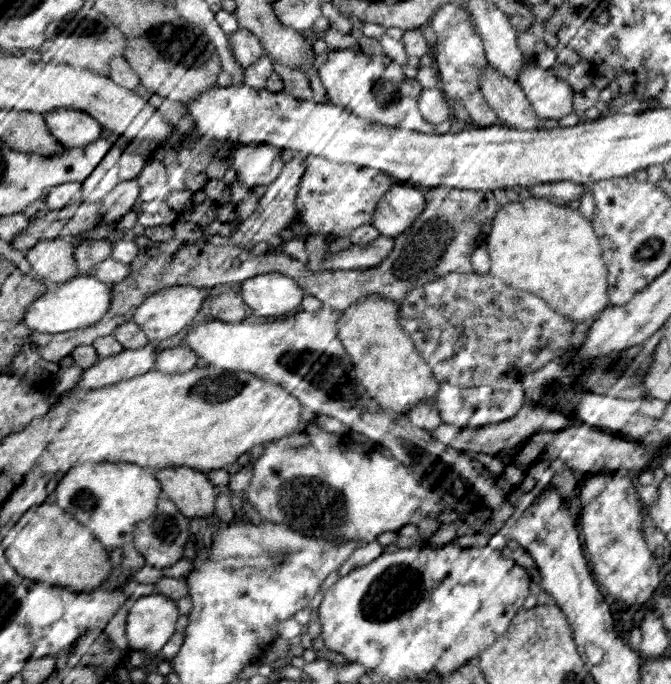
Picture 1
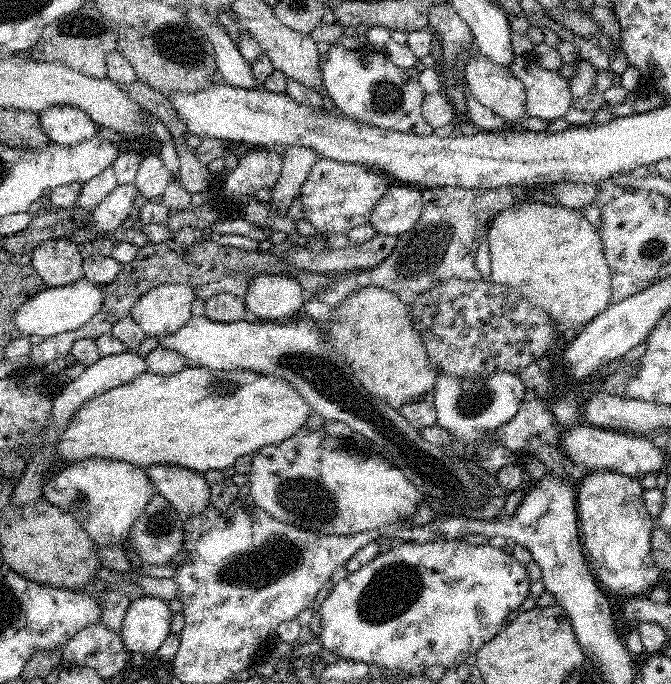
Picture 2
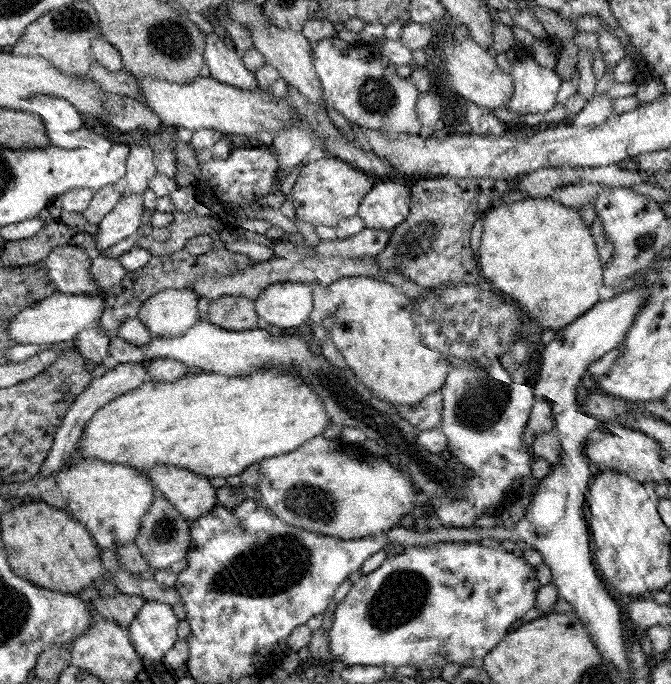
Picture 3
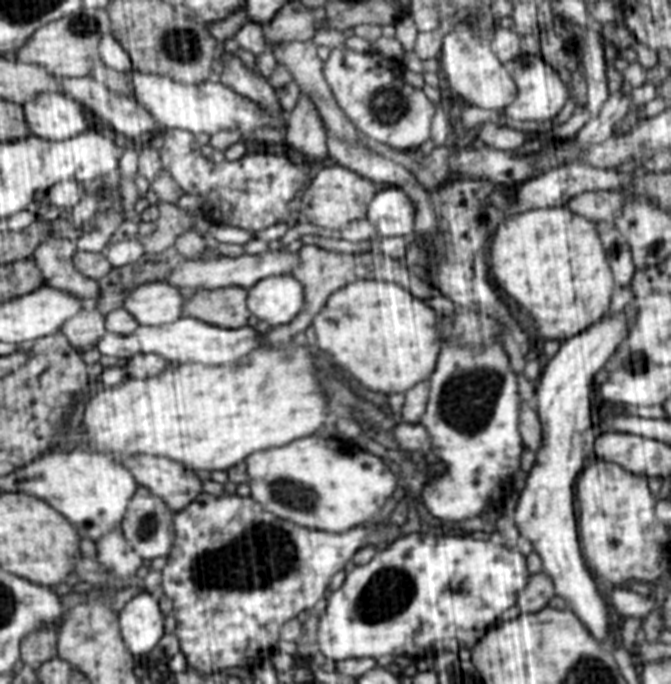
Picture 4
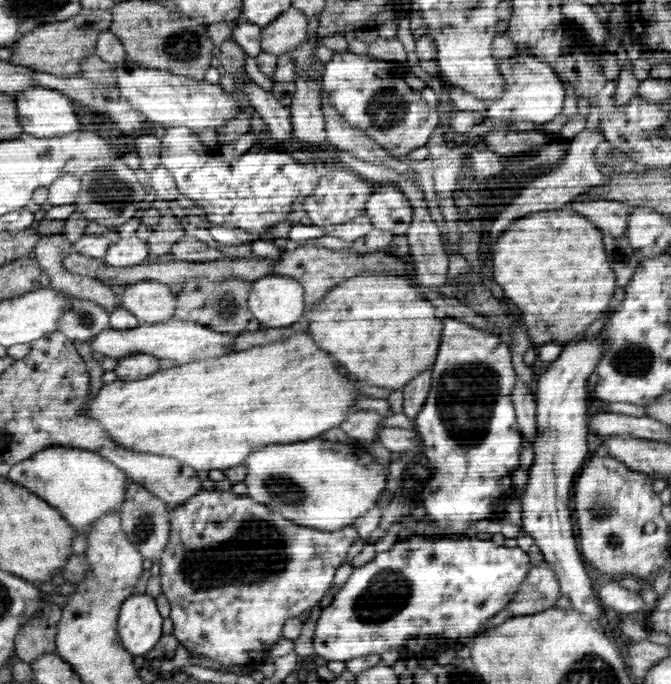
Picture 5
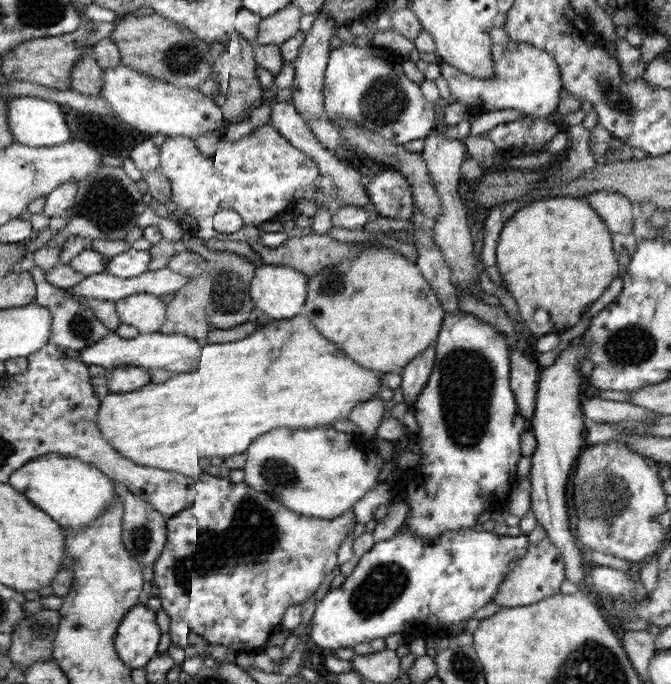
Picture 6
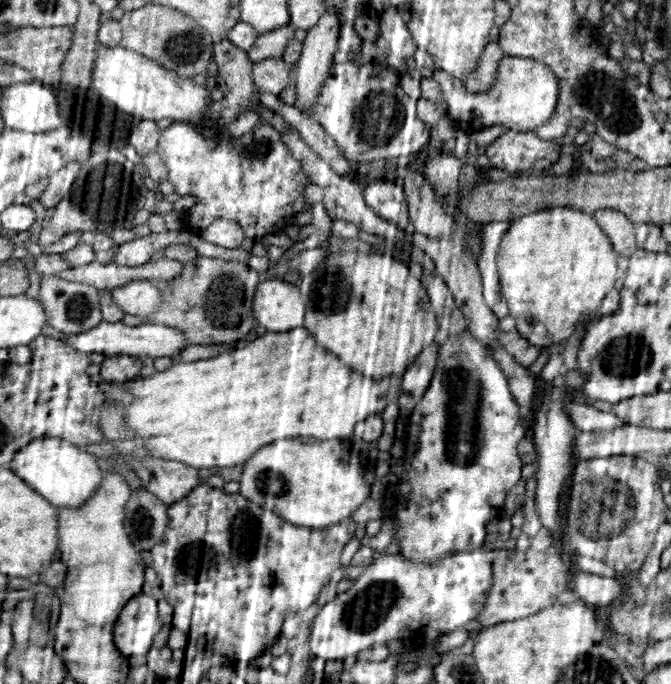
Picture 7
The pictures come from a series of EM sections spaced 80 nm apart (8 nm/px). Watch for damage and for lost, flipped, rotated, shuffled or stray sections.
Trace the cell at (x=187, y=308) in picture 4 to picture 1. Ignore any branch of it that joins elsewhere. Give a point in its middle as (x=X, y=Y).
(x=227, y=307)

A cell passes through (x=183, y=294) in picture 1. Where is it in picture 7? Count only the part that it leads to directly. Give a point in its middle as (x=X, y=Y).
(x=140, y=298)

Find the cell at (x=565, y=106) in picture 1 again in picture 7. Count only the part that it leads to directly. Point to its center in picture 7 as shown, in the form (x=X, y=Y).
(x=526, y=92)

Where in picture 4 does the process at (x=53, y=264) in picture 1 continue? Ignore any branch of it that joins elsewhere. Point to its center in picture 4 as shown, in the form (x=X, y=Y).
(x=55, y=258)

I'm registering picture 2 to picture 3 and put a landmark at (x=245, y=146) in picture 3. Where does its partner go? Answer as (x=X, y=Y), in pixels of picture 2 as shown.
(x=256, y=152)

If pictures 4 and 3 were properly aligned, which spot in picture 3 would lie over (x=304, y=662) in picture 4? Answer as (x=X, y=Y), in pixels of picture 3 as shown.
(x=315, y=668)

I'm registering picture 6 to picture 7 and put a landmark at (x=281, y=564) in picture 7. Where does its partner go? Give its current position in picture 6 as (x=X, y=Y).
(x=282, y=552)

